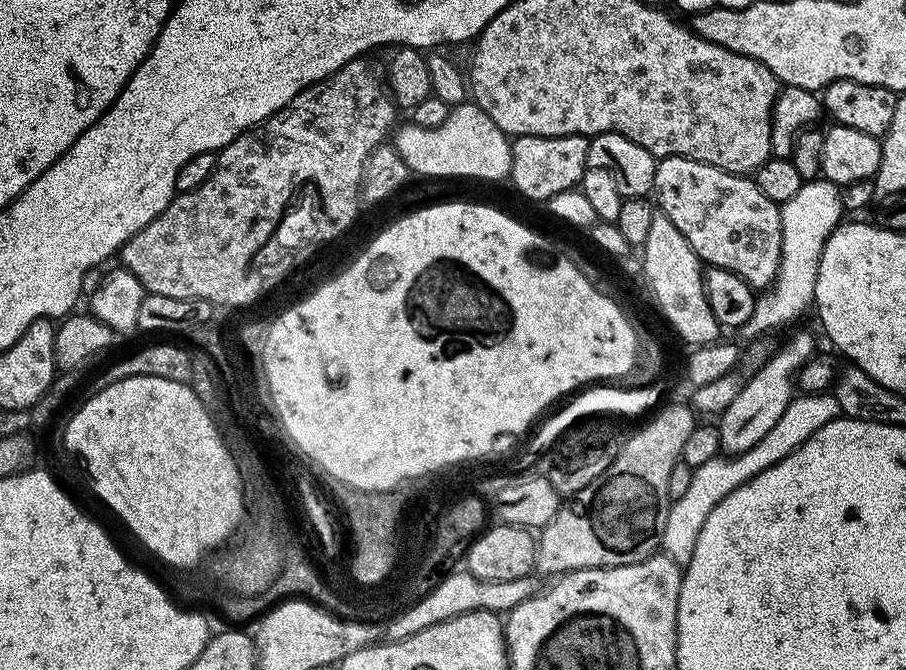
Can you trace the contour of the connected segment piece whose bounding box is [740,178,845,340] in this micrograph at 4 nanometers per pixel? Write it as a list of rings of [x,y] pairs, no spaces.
[[[823,178],[805,181],[797,194],[781,205],[780,213],[782,214],[782,258],[780,259],[779,274],[776,276],[773,286],[757,297],[749,322],[744,323],[740,329],[740,334],[746,337],[746,340],[759,339],[769,335],[768,332],[786,325],[807,309],[808,311],[811,309],[816,297],[818,266],[822,250],[830,234],[839,227],[845,213],[841,202],[841,189],[839,185],[830,183]]]

